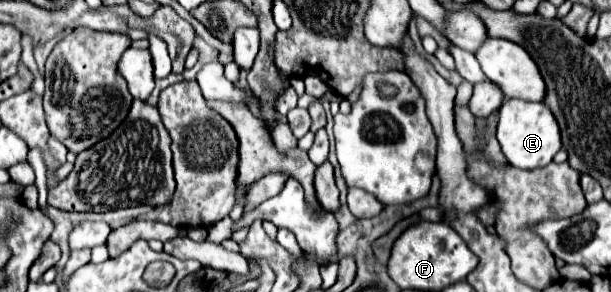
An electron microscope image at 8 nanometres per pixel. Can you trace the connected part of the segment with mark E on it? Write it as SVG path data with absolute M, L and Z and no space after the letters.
M507 100L499 108L499 126L497 126L497 140L509 164L533 170L547 166L553 156L561 150L561 134L553 112L543 102L527 102L527 100Z

